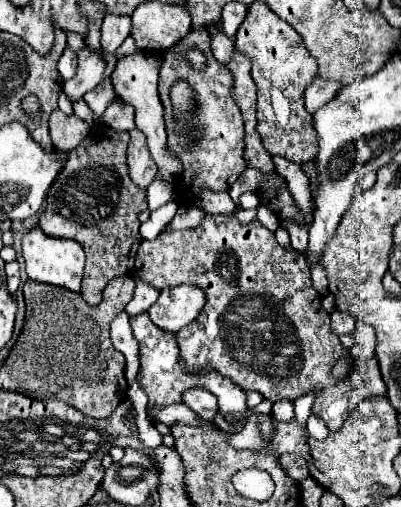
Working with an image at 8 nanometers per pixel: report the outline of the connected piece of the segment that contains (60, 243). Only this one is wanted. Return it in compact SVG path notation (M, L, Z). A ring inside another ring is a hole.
M34 226L22 236L22 256L26 262L26 274L30 280L62 286L72 292L80 292L82 270L84 270L84 250L80 248L80 244L76 240L52 238L48 234L44 234L38 226Z

